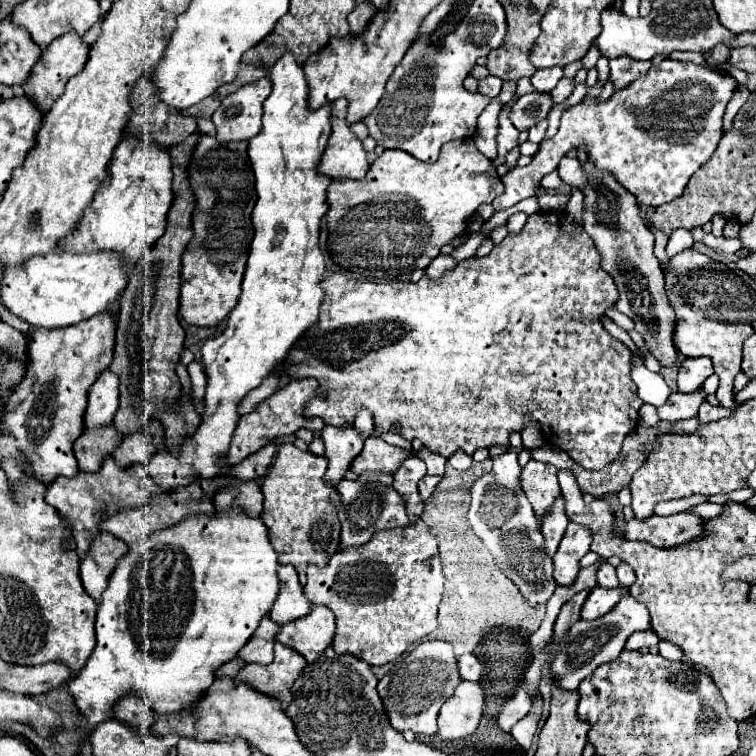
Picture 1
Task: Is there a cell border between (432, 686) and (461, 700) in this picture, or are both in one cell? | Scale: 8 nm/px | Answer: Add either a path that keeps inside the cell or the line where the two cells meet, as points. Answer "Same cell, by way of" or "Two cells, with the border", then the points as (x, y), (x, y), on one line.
Two cells, with the border (436, 735), (439, 710), (443, 702), (446, 702), (446, 699), (455, 692), (459, 682), (463, 680)

